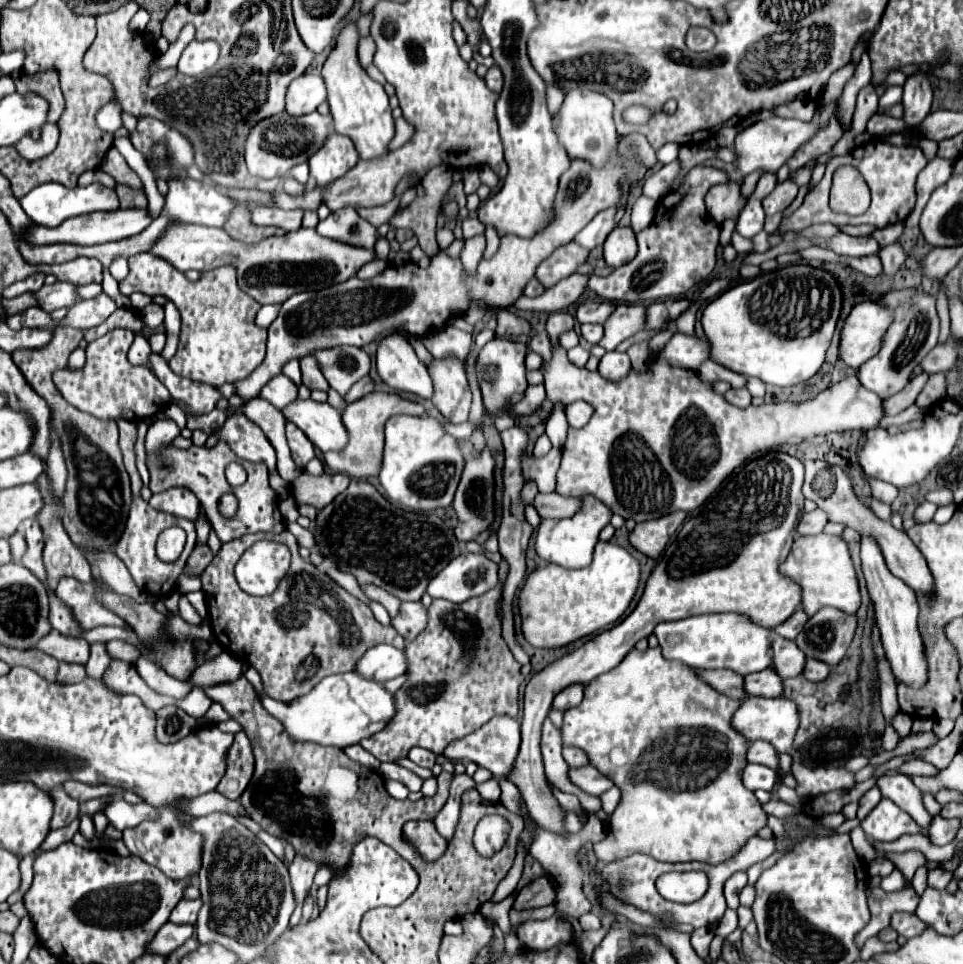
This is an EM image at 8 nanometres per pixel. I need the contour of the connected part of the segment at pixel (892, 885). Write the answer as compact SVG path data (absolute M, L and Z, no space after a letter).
M895 869L891 875L883 877L881 889L883 889L883 891L901 891L901 889L907 887L907 883L909 883L909 881L903 877L903 873L901 873L899 869Z

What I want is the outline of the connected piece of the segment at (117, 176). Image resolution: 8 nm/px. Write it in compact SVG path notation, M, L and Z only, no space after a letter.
M111 147L103 159L103 167L101 167L105 173L109 173L117 183L123 183L127 187L137 187L137 191L143 191L143 183L139 179L139 175L125 163L123 155Z

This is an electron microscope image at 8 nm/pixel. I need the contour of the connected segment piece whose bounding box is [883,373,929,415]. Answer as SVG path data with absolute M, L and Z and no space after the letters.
M917 373L897 395L883 399L883 407L885 407L885 415L897 415L901 411L905 411L909 405L915 403L919 391L923 389L923 385L927 383L929 375L927 373Z

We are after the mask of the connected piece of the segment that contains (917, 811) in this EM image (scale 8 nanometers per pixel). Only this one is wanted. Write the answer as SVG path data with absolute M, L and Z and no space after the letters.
M883 775L877 779L877 787L881 789L883 797L897 803L903 811L909 811L909 815L927 829L931 823L931 815L925 811L921 803L921 791L913 785L913 781L907 775Z

